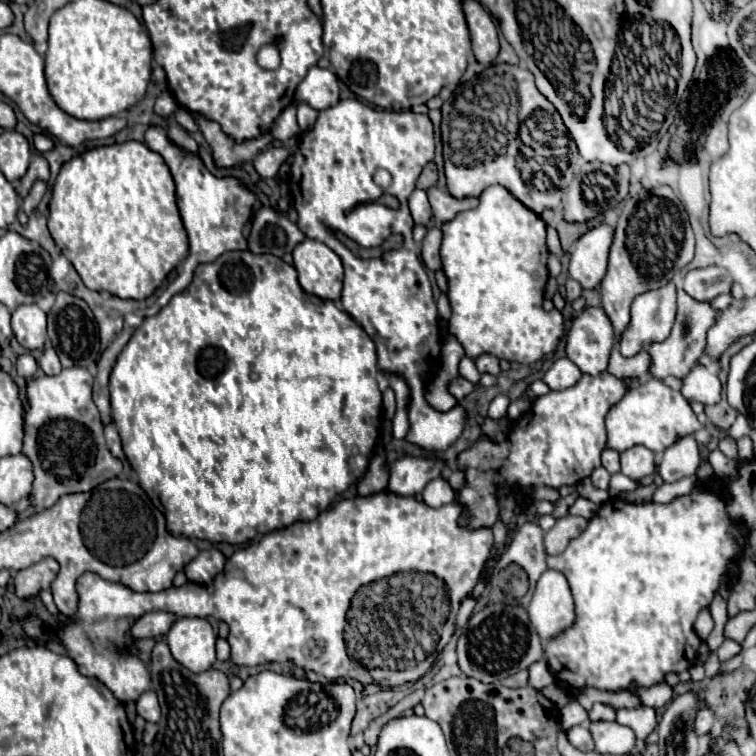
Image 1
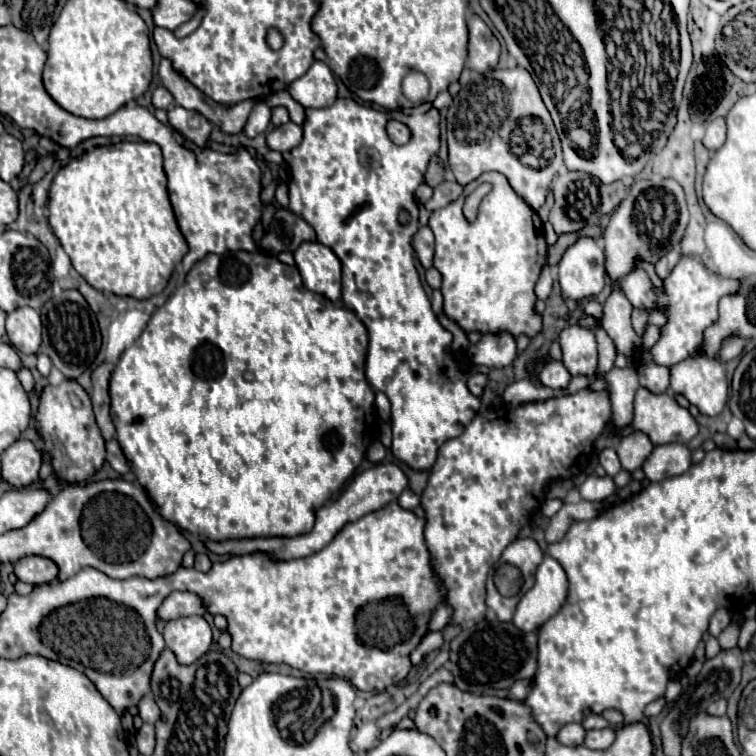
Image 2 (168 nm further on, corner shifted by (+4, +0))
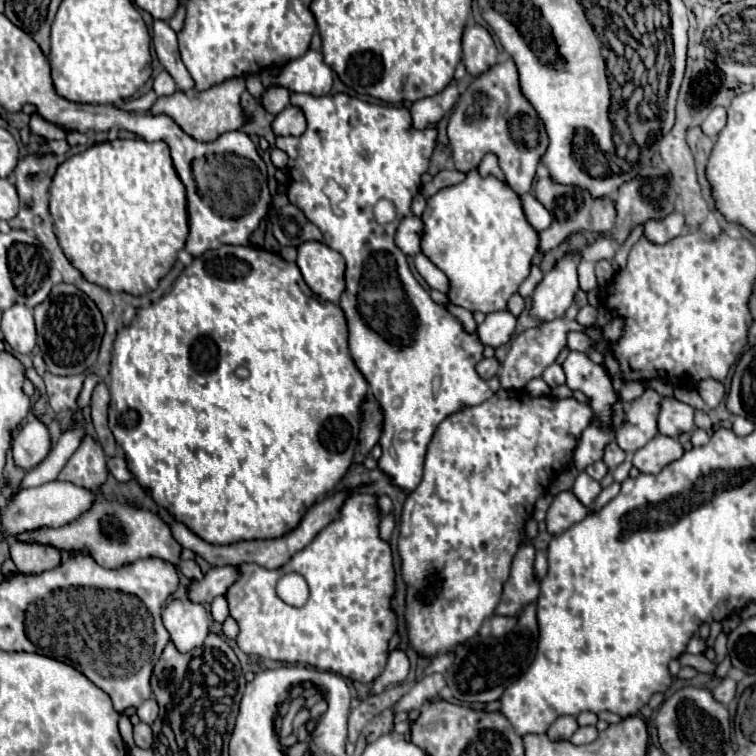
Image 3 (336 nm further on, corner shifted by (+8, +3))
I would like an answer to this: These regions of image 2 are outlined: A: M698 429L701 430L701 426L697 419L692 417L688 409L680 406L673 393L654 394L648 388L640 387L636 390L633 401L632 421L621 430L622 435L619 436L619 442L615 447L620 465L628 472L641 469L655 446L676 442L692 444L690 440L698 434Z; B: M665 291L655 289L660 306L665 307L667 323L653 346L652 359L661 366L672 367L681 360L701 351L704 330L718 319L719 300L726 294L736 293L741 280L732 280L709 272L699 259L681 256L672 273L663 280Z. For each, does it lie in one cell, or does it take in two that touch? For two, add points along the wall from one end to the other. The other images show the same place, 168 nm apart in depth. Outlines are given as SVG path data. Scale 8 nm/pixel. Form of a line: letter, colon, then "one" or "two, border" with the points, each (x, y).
A: two, border (622, 435), (639, 430), (647, 435), (654, 446)
B: one

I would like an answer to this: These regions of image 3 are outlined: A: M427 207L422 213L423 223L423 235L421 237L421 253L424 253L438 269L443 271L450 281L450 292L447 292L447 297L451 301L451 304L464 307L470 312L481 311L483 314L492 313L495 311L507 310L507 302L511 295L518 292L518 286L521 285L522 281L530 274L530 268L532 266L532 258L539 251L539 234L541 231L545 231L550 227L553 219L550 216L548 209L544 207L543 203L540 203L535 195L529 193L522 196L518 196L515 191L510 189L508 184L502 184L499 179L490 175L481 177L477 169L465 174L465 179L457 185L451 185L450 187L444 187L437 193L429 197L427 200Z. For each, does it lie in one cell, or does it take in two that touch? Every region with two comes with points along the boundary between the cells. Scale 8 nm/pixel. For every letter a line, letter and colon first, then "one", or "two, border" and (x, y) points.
A: two, border (520, 196), (524, 216), (538, 234)

